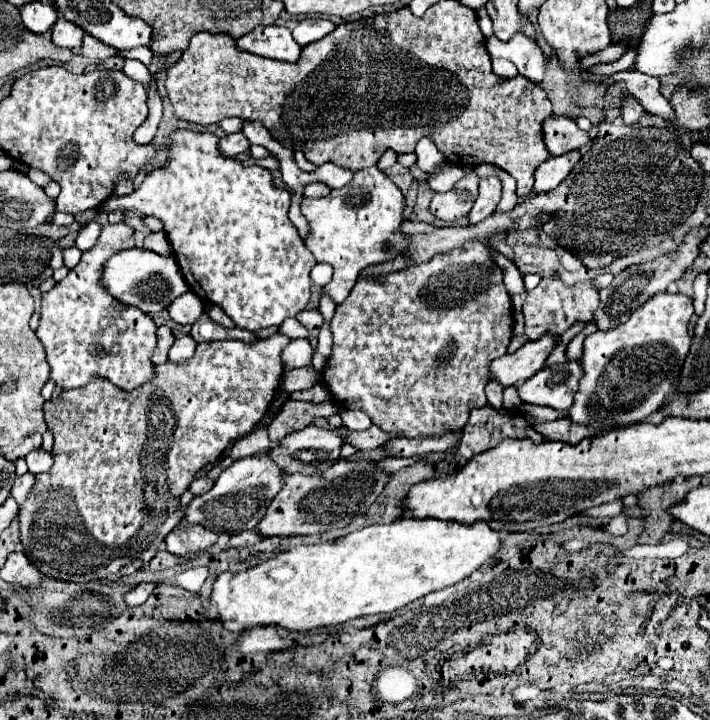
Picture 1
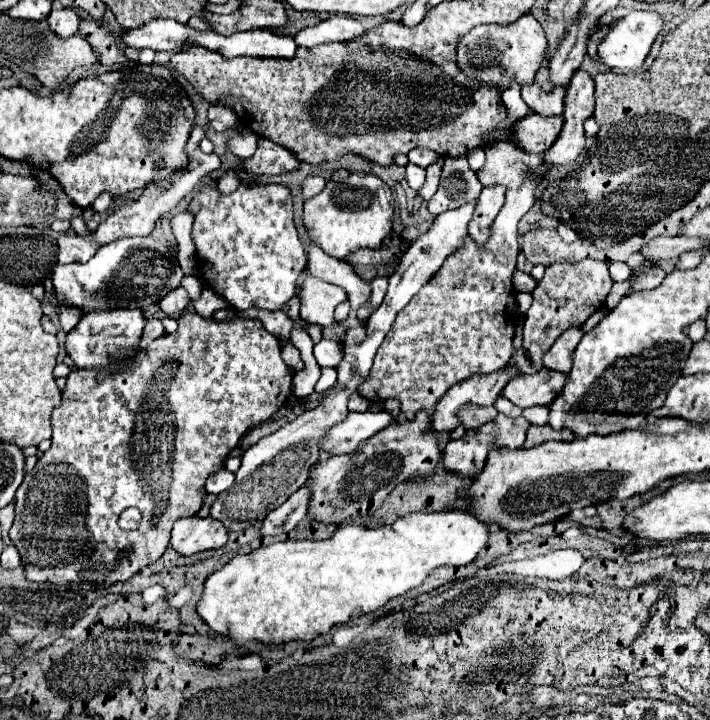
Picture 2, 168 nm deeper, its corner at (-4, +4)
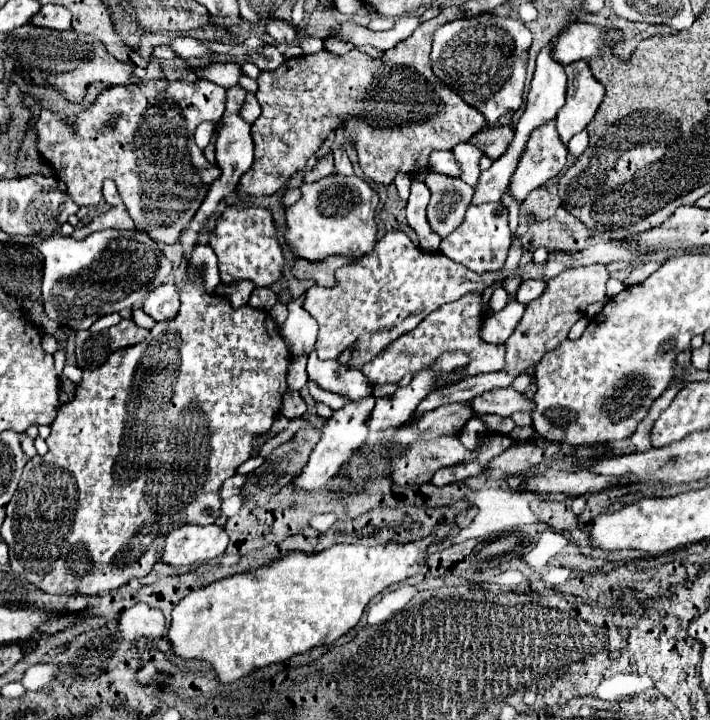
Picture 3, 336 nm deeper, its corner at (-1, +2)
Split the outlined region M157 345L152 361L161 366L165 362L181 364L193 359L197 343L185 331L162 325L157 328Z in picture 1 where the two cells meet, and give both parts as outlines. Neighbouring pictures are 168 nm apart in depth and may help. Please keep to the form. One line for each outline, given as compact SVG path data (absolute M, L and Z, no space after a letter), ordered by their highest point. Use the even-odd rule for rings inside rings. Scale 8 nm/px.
M166 325L159 326L157 328L157 351L156 355L152 356L152 361L156 366L168 362L168 353L174 343L176 343L175 330Z
M175 330L176 343L173 344L171 350L168 353L168 362L174 364L181 364L193 359L197 343L194 343L193 339L190 339L190 334Z

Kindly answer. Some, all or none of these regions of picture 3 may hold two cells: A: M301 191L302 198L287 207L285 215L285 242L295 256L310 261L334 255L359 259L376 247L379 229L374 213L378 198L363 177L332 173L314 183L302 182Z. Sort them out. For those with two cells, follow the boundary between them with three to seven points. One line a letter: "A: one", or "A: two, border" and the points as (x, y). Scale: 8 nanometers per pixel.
A: one

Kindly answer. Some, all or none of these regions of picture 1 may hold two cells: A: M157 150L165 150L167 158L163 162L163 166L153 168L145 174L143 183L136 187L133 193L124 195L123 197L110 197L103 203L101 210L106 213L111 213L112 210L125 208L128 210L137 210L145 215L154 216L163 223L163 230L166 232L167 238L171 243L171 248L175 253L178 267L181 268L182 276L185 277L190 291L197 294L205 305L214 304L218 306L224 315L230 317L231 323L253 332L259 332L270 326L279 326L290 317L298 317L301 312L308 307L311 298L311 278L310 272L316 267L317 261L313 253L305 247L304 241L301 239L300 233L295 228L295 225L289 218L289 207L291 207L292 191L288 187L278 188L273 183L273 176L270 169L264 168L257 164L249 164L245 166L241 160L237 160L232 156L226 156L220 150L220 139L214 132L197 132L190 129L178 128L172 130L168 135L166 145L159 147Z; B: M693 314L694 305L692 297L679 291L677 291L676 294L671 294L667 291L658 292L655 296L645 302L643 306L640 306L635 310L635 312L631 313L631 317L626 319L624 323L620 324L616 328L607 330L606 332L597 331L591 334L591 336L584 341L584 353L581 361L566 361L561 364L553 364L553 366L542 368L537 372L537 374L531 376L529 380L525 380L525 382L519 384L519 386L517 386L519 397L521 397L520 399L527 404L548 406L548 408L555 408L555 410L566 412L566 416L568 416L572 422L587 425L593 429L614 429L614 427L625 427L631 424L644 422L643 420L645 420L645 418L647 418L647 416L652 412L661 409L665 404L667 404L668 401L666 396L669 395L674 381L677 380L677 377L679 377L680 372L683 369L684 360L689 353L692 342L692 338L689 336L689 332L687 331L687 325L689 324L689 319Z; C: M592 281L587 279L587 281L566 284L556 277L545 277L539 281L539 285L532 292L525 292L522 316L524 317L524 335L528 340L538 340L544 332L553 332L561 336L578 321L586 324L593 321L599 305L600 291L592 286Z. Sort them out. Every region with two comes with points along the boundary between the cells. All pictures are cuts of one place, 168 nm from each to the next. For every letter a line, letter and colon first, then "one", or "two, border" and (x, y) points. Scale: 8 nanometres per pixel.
A: one
B: two, border (580, 361), (584, 373), (580, 378), (572, 404), (566, 412)
C: one

